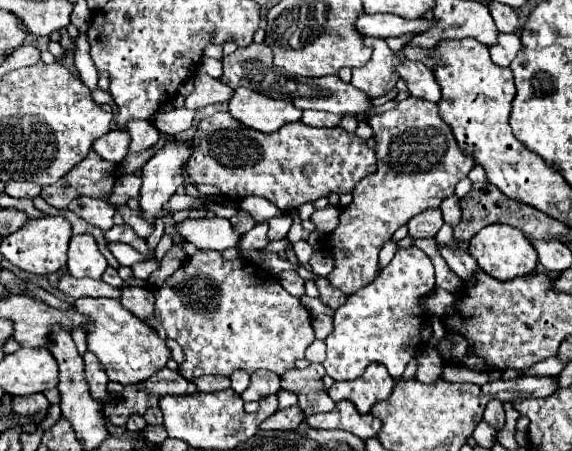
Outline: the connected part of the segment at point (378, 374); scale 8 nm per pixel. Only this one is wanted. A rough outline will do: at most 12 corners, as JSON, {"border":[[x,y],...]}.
{"border":[[381,364],[363,376],[333,382],[329,396],[361,414],[391,394],[395,380]]}

